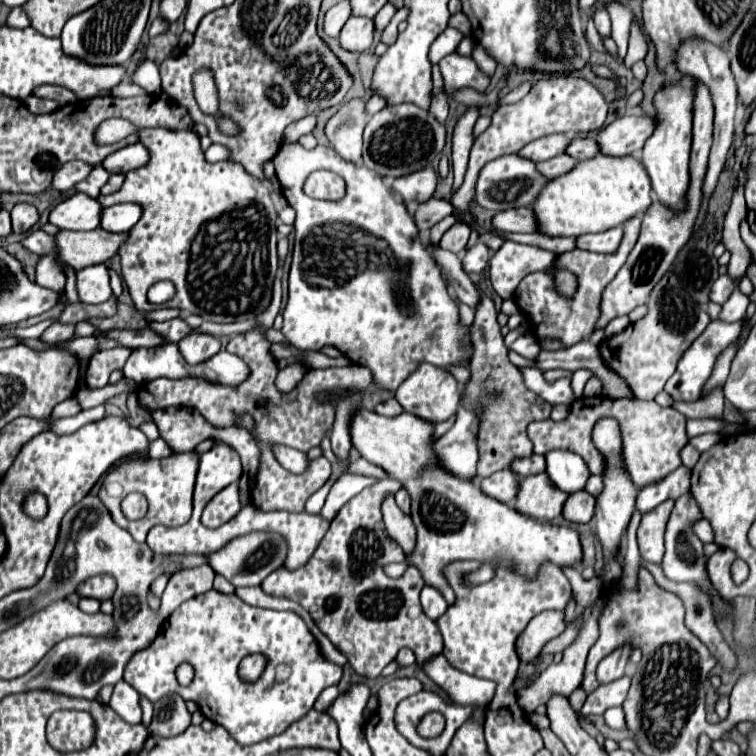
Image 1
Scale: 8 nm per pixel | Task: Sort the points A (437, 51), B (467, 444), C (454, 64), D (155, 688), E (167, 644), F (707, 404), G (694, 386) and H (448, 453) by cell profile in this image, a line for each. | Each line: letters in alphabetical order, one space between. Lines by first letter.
A
B H
C
D E
F
G

